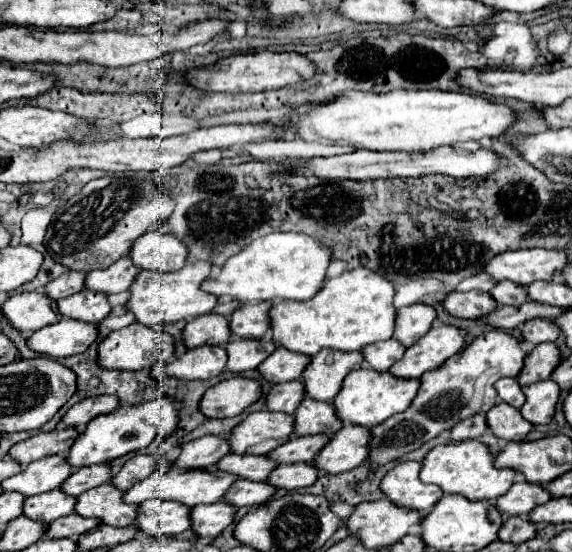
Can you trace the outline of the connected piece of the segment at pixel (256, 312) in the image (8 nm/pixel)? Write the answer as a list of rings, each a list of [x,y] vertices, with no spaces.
[[[273,302],[247,304],[231,314],[231,332],[239,338],[263,338],[267,334],[267,310]]]

